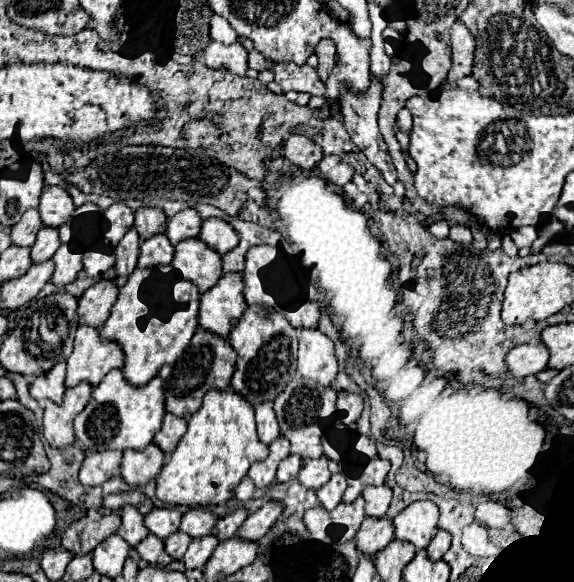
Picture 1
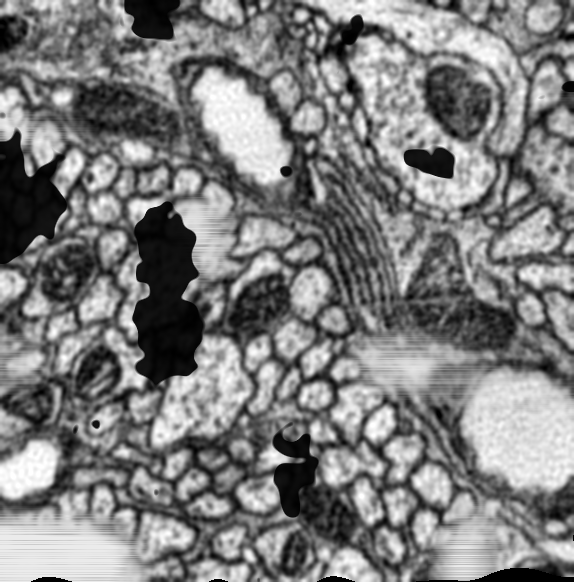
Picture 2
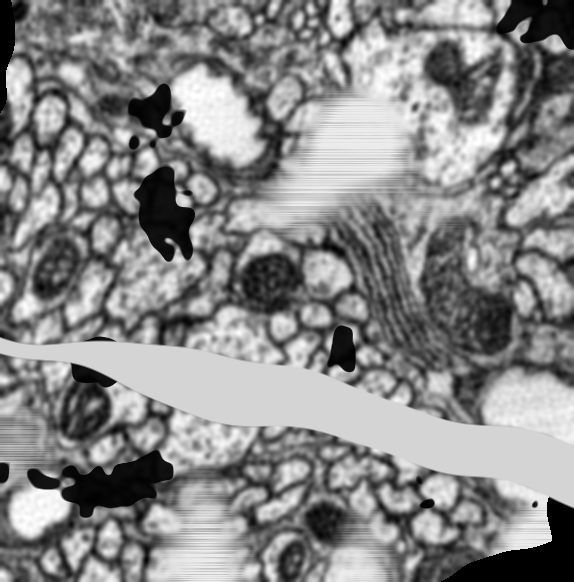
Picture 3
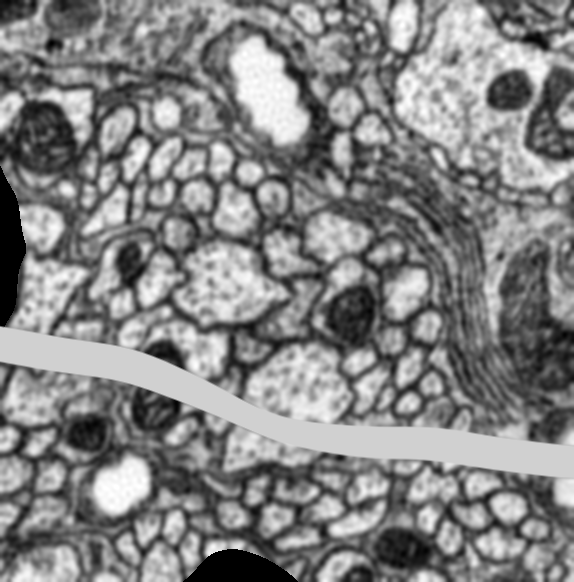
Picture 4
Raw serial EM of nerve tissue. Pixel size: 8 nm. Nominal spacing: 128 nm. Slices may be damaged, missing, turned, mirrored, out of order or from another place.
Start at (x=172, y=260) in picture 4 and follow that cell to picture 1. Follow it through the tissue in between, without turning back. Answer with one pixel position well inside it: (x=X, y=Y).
(x=94, y=357)

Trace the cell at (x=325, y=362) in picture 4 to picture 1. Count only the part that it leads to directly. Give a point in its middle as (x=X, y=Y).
(x=220, y=445)

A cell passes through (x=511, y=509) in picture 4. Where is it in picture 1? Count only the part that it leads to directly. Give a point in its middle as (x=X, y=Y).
(x=418, y=521)

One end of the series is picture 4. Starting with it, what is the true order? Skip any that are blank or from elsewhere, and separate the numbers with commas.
4, 3, 2, 1

